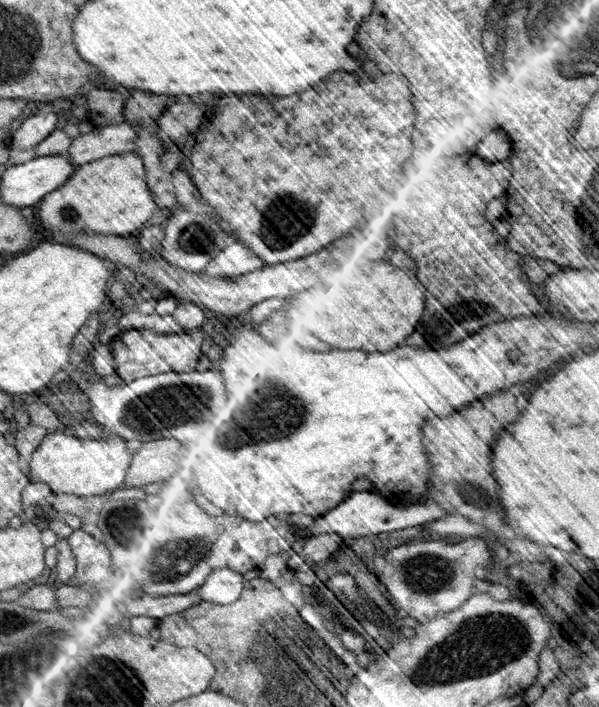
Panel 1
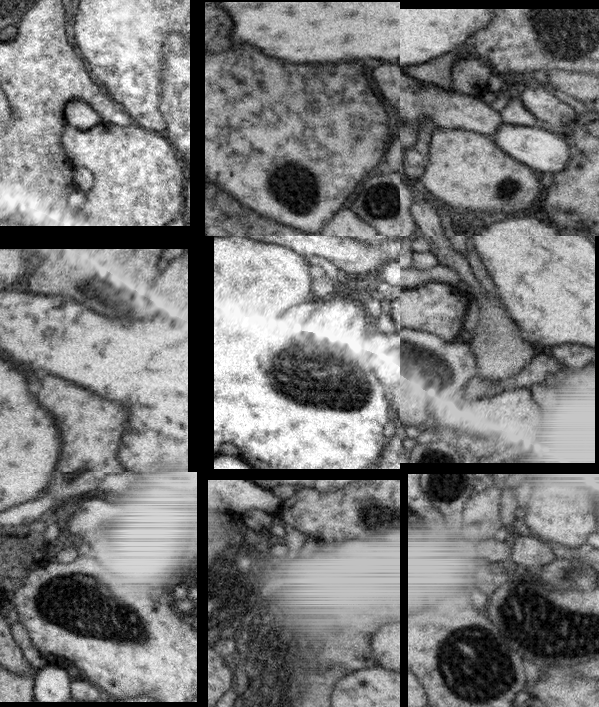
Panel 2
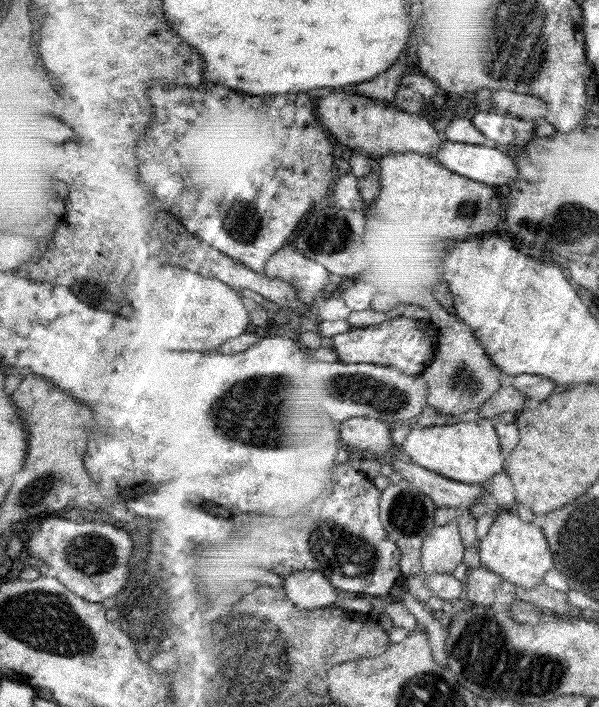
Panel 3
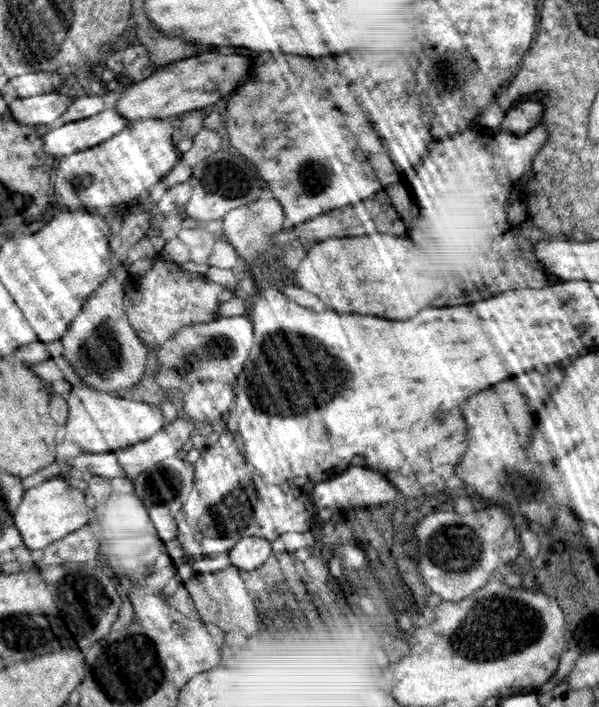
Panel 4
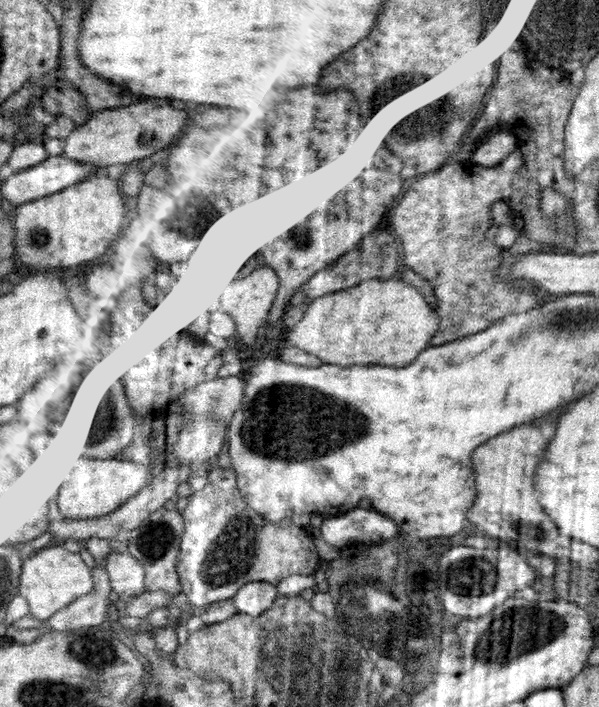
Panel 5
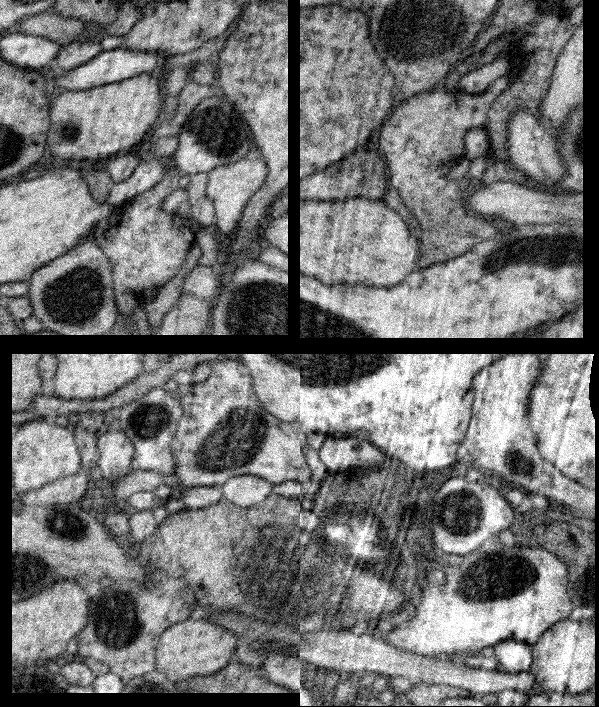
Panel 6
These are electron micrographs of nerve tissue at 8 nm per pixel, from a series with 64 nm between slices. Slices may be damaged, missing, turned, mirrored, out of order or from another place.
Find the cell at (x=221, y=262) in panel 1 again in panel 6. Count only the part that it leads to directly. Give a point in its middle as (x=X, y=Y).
(x=231, y=186)

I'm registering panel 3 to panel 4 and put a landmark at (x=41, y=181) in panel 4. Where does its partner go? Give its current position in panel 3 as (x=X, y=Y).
(x=514, y=206)

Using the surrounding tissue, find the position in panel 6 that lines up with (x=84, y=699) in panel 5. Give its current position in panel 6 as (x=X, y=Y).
(x=61, y=579)

